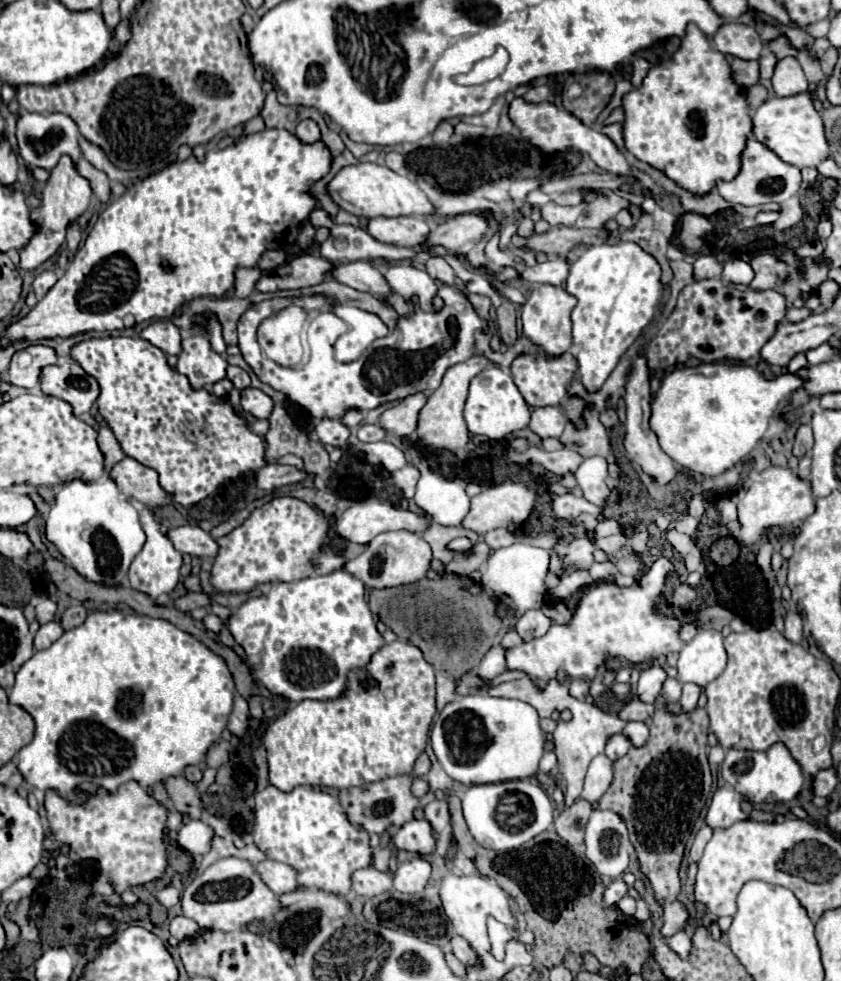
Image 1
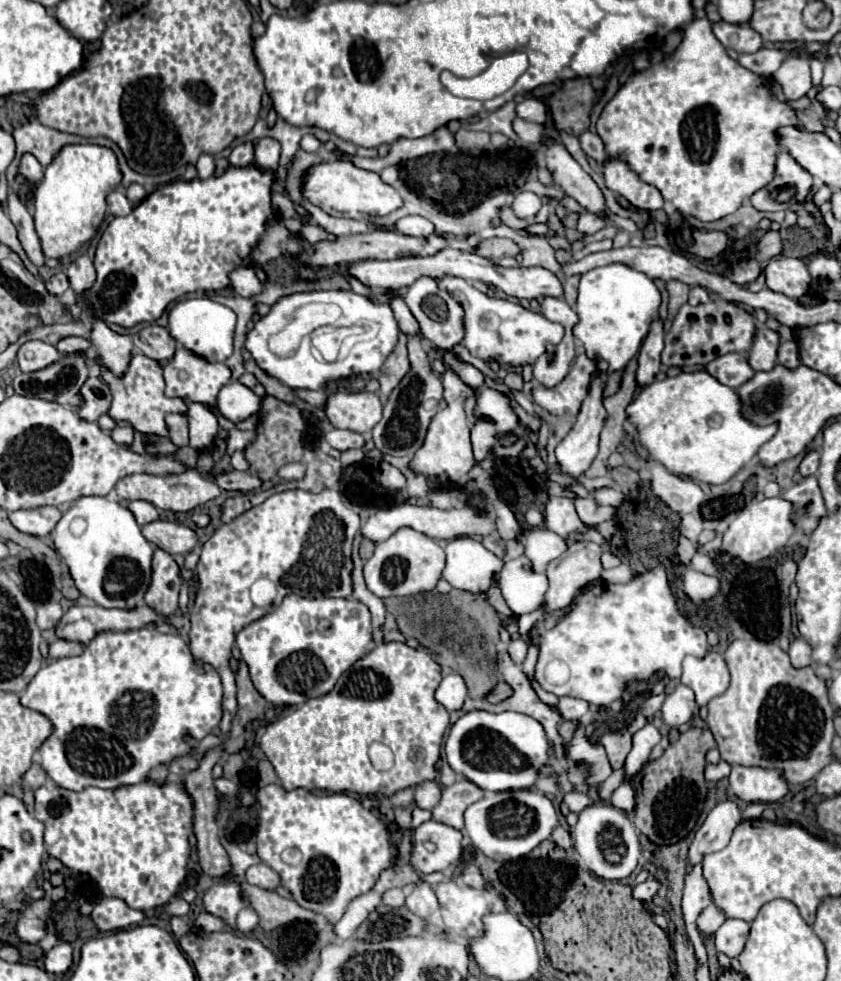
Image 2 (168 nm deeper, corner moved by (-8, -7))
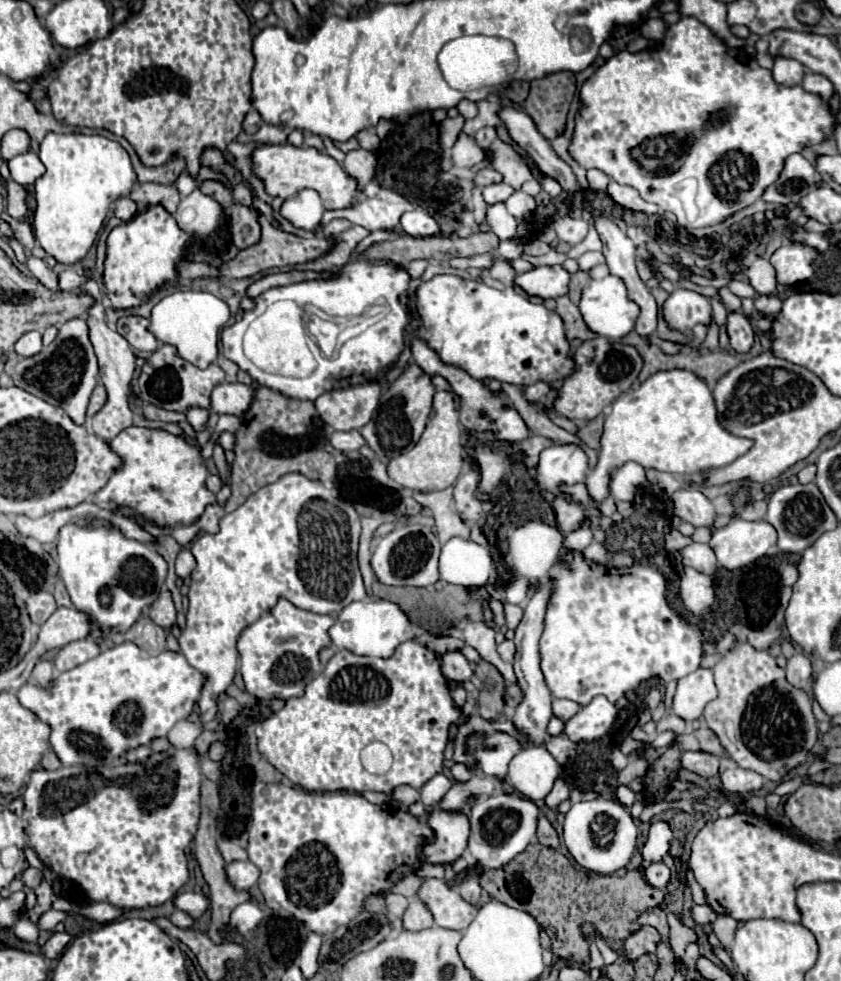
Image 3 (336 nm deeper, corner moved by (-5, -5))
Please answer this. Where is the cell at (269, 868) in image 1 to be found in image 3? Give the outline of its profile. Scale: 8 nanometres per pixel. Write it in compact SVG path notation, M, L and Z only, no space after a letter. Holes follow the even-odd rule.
M231 861L225 865L225 873L229 877L229 883L241 891L257 885L259 879L259 869L251 861Z

